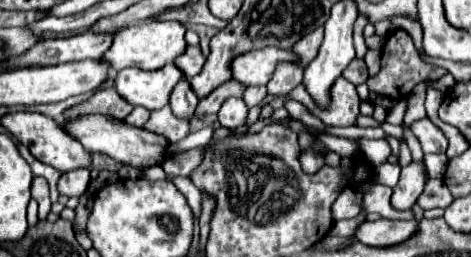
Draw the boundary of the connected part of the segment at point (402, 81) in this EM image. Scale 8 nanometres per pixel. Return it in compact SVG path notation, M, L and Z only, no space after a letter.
M394 30L392 34L386 36L386 42L382 46L382 70L374 78L370 78L366 84L370 90L380 92L392 100L404 100L412 92L412 88L418 82L422 82L424 78L436 80L436 78L442 78L444 74L446 74L444 68L430 66L420 58L420 54L416 52L416 46L412 42L412 36L406 30Z

